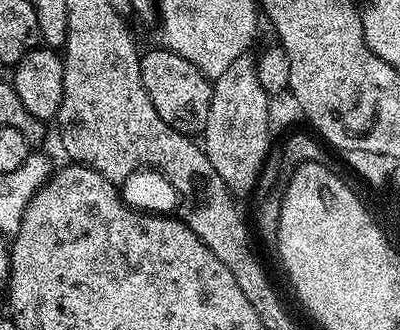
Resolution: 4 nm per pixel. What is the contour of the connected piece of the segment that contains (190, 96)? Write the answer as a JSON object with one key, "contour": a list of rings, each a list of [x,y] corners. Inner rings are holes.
{"contour":[[[159,48],[145,53],[140,59],[142,84],[154,104],[158,108],[158,116],[170,124],[178,132],[189,136],[203,135],[206,120],[210,116],[210,100],[213,83],[190,60],[178,56],[173,50]]]}

